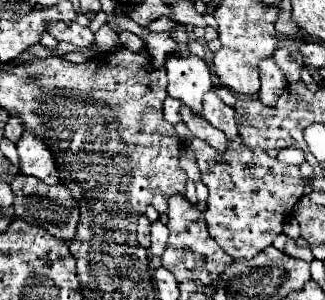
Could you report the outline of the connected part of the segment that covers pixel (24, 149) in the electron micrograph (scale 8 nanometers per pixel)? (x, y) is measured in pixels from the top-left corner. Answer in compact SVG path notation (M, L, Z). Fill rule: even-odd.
M29 130L23 132L21 140L17 142L17 150L19 150L19 168L23 174L35 176L41 182L47 182L49 186L59 184L53 154Z

